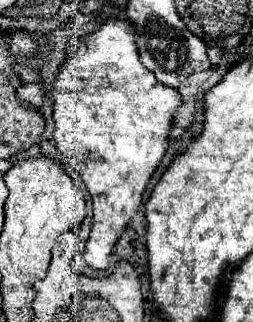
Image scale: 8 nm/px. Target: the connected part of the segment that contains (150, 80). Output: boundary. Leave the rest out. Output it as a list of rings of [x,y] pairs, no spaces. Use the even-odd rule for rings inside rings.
[[[107,18],[91,34],[71,40],[69,56],[59,68],[51,88],[55,146],[65,158],[63,162],[83,176],[87,192],[93,198],[93,228],[87,240],[85,262],[91,268],[103,270],[107,268],[113,244],[137,212],[141,194],[167,150],[167,132],[175,110],[181,106],[181,96],[175,88],[157,82],[157,78],[139,62],[131,24],[129,20],[119,18]]]

